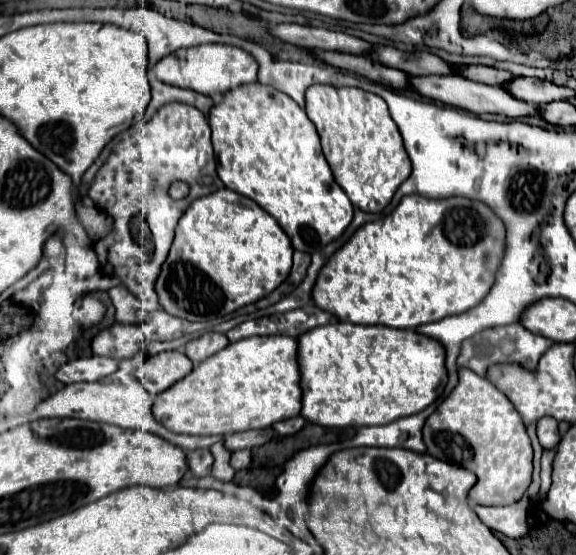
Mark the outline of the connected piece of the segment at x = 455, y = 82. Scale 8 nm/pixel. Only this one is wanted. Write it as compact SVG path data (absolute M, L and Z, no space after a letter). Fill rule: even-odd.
M414 75L414 77L410 77L410 89L428 97L428 99L434 99L434 101L458 107L458 109L466 109L466 111L476 113L476 115L482 115L482 113L502 113L502 115L508 115L508 117L536 115L536 107L514 99L512 95L502 91L502 87L476 83L476 81L470 81L470 79L458 77L458 75L424 75L424 77Z

